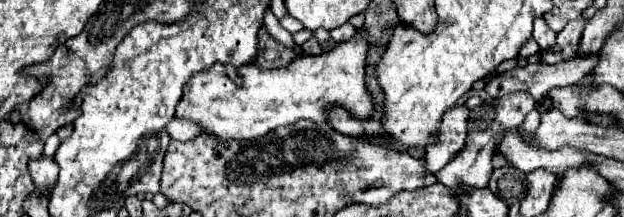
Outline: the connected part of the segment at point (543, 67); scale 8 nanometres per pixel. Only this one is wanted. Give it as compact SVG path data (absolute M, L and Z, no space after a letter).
M588 53L582 55L582 57L576 57L568 63L556 63L556 65L548 65L548 63L530 63L526 67L516 67L512 71L506 71L498 77L492 77L488 81L488 87L486 87L486 93L492 95L492 97L500 97L500 95L506 95L506 93L518 93L518 91L526 91L534 97L536 105L540 105L540 101L544 99L544 93L548 93L548 89L552 87L566 87L566 85L576 85L582 81L582 77L586 77L598 63L598 55L600 53Z

